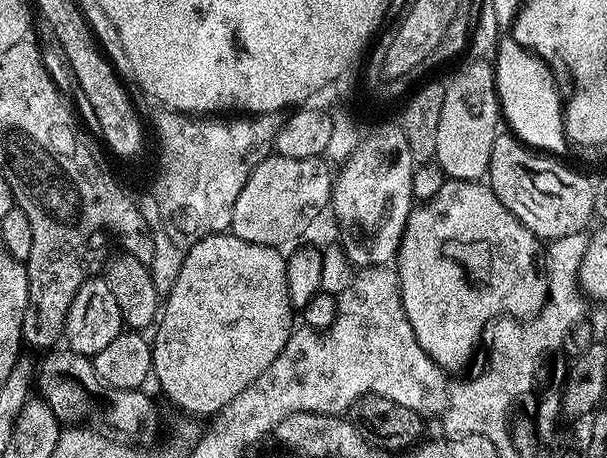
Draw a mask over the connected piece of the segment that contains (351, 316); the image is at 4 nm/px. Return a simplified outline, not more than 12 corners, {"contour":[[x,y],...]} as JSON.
{"contour":[[364,268],[319,348],[319,408],[380,396],[438,417],[449,380],[413,334],[398,271]]}

